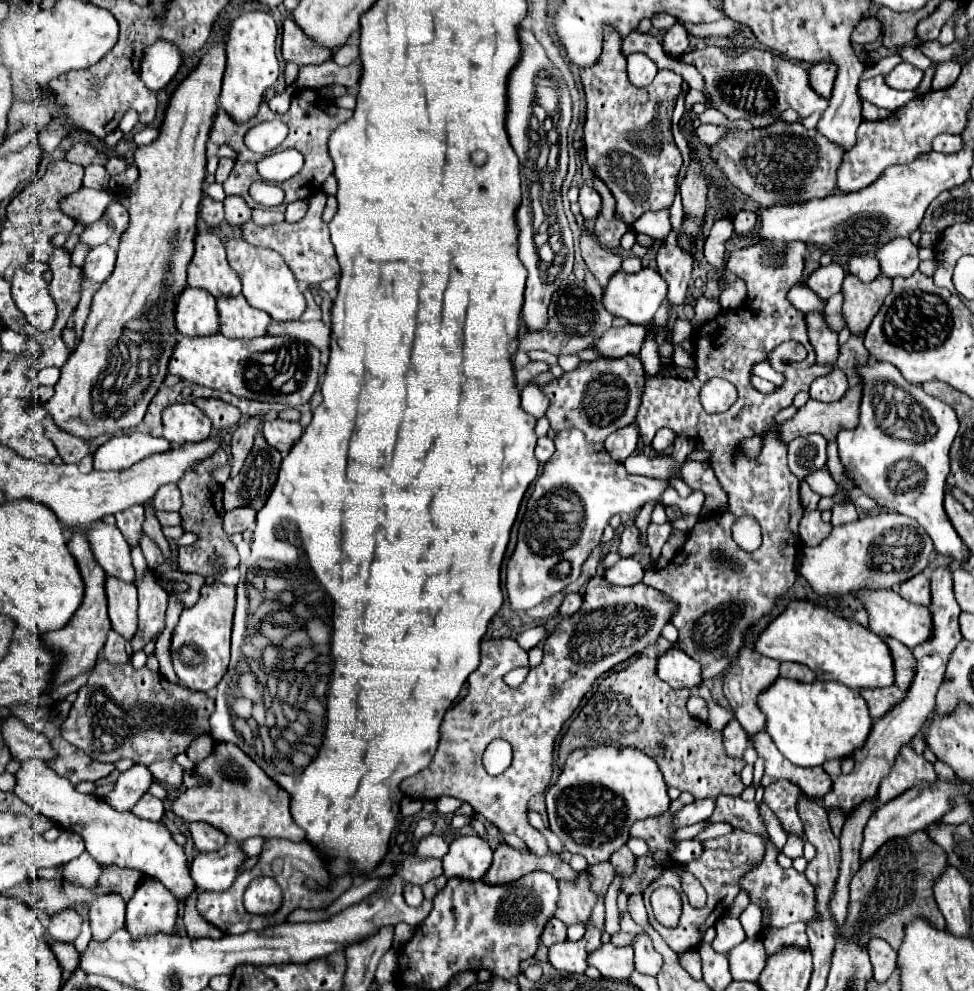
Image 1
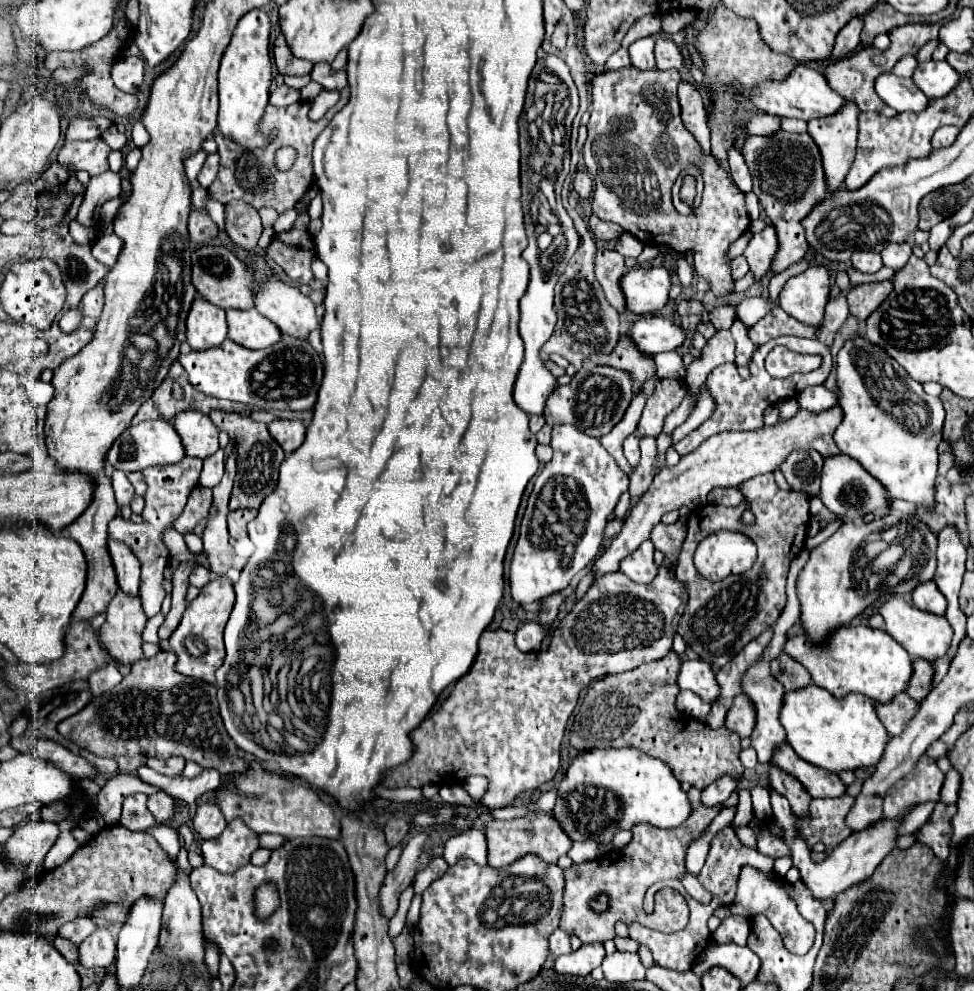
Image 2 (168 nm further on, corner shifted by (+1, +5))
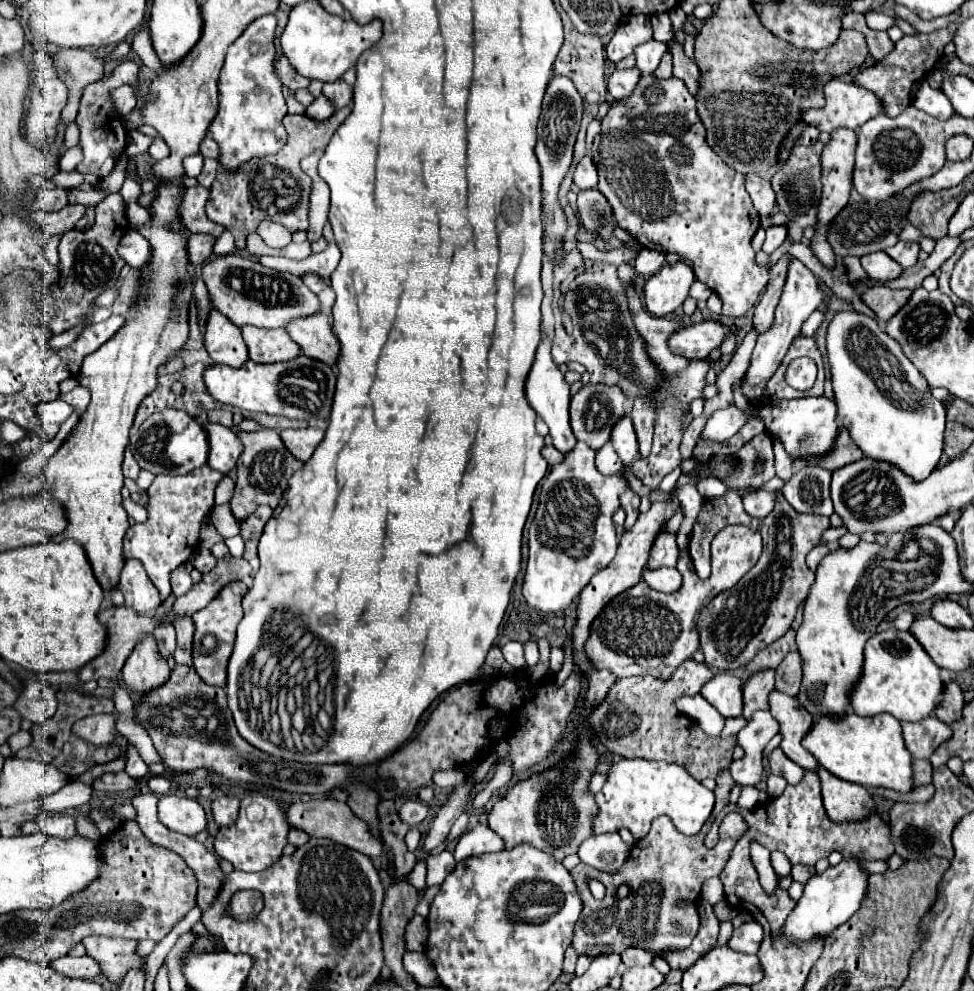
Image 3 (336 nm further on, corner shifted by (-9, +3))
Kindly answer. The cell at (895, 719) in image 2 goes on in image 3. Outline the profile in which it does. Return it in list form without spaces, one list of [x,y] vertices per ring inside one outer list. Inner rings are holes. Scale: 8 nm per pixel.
[[[936,717],[920,723],[902,723],[902,729],[906,749],[914,759],[930,759],[930,755],[952,737],[952,729]]]

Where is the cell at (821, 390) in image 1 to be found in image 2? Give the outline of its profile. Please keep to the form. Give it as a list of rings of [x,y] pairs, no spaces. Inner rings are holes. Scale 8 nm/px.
[[[814,385],[814,387],[806,387],[798,395],[798,403],[808,411],[824,411],[834,407],[838,403],[838,397],[834,391],[826,389],[824,385]]]

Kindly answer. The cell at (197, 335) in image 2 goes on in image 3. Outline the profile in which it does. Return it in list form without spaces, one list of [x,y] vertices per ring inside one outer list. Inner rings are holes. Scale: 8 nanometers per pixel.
[[[216,309],[210,311],[206,323],[204,345],[212,361],[218,365],[230,365],[238,369],[248,361],[248,349],[240,335],[240,329]]]

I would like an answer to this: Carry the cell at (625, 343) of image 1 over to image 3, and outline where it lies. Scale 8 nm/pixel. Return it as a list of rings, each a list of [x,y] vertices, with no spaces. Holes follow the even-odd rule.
[[[702,321],[698,325],[688,325],[682,331],[674,333],[668,343],[672,353],[688,359],[706,359],[714,349],[730,335],[730,329],[718,321]]]

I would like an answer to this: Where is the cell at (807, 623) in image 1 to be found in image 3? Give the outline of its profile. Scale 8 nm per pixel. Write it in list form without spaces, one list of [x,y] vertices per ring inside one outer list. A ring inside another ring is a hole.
[[[886,629],[874,635],[866,645],[864,677],[852,693],[852,711],[862,717],[890,713],[898,721],[922,721],[934,713],[942,701],[944,679],[940,667],[932,663],[928,653],[910,631]]]

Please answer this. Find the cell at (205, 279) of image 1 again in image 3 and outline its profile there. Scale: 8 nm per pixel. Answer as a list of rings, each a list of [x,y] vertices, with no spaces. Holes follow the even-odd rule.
[[[240,255],[214,257],[210,263],[204,265],[202,277],[214,309],[218,309],[238,327],[254,325],[262,329],[278,329],[278,327],[284,329],[294,319],[310,317],[322,311],[318,297],[310,293],[302,277],[292,275],[288,271],[262,267],[260,263]]]

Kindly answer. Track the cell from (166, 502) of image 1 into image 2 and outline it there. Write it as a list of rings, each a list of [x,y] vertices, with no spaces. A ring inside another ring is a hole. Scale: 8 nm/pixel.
[[[184,457],[178,463],[170,463],[170,465],[162,465],[162,467],[148,467],[144,471],[144,479],[148,485],[146,491],[146,507],[142,511],[144,523],[136,525],[130,520],[124,520],[121,516],[115,517],[108,525],[108,535],[114,539],[122,539],[132,553],[138,557],[140,565],[142,565],[142,583],[140,583],[140,599],[142,599],[142,609],[146,613],[146,617],[154,617],[160,613],[160,605],[166,597],[164,591],[164,567],[168,565],[170,553],[164,547],[164,543],[160,541],[160,535],[166,527],[172,527],[172,521],[182,513],[188,495],[192,491],[192,487],[198,485],[198,477],[202,471],[202,459],[198,457]]]

